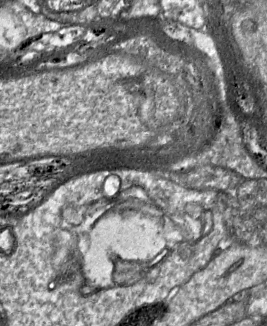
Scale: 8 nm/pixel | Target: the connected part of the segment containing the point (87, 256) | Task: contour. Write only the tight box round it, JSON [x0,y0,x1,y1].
[76,201,184,295]

